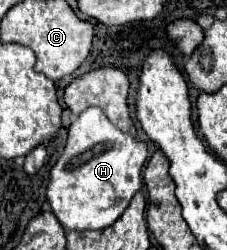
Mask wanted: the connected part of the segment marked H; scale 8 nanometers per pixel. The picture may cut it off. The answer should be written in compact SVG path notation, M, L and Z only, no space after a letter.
M98 107L86 109L82 115L78 115L70 129L68 129L68 141L64 147L64 153L56 161L56 165L50 171L50 183L48 183L48 203L52 205L52 211L60 225L66 231L78 229L104 229L110 227L130 205L130 199L140 191L142 187L142 167L148 159L148 147L144 141L136 141L132 135L122 133L116 129L114 123L102 113Z

